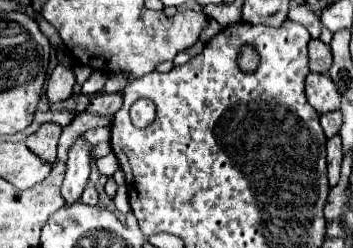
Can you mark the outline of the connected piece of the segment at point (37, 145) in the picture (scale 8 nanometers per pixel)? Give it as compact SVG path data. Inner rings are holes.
M47 122L35 134L31 134L25 140L25 144L43 162L53 164L57 160L57 140L59 140L59 136L61 136L61 126Z

